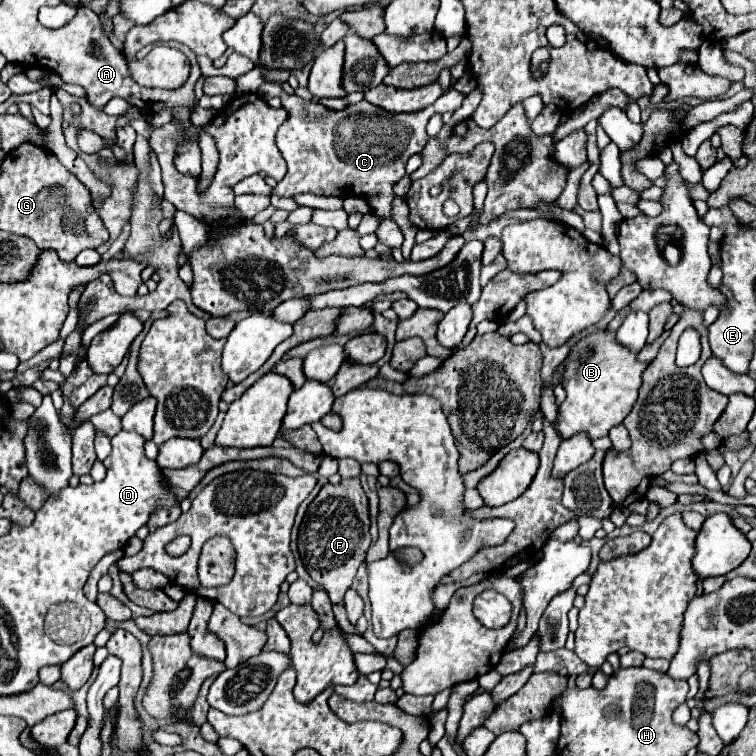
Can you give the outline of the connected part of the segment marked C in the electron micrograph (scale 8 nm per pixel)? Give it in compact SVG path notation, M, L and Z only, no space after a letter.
M261 84L259 96L263 100L269 100L273 96L281 98L281 104L289 112L287 122L283 122L277 130L277 146L287 158L287 174L277 184L277 188L269 187L265 179L258 174L249 178L243 178L235 186L235 194L277 194L285 198L293 198L301 192L311 192L319 196L363 196L371 202L371 212L379 218L377 228L377 240L389 248L397 246L401 248L403 234L399 226L391 218L391 206L393 206L393 186L405 176L405 164L413 154L419 154L425 144L429 142L429 136L425 132L425 126L433 114L443 112L455 112L461 102L463 94L457 90L449 90L443 94L435 104L429 108L423 108L419 112L387 112L379 106L369 104L367 100L361 100L359 104L351 104L343 110L329 110L313 100L303 100L299 96L289 96L279 84Z

